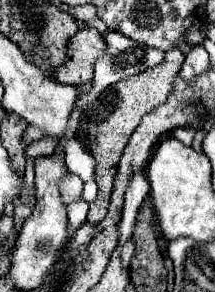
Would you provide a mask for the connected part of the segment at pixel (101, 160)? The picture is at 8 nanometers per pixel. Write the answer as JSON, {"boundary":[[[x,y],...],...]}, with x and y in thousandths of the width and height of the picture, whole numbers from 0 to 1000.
{"boundary":[[[786,164],[767,178],[767,199],[749,212],[749,226],[721,226],[702,240],[647,247],[628,260],[600,260],[563,281],[544,281],[535,295],[507,295],[386,390],[367,411],[367,445],[377,466],[395,479],[395,493],[414,500],[423,527],[442,534],[442,623],[460,637],[460,664],[451,685],[414,705],[414,740],[405,760],[423,767],[460,767],[507,712],[507,678],[516,678],[516,651],[526,651],[526,610],[544,589],[544,562],[563,541],[563,521],[600,479],[600,466],[628,452],[628,438],[647,432],[656,404],[721,377],[740,356],[758,356],[805,301],[805,267],[833,253],[842,219],[851,219],[860,192],[833,164]]]}

